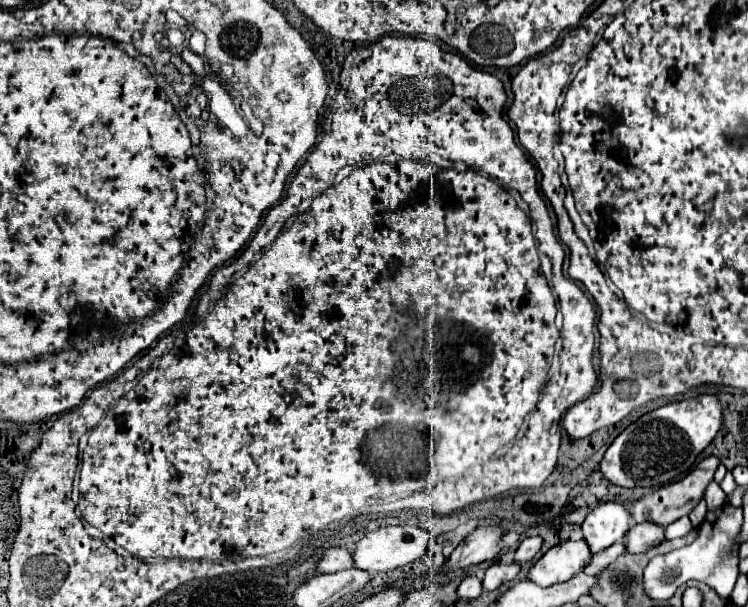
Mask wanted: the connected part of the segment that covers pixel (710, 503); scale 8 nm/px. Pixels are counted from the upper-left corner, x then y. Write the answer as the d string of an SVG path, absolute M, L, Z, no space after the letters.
M711 482L705 492L705 502L707 502L707 510L717 510L719 506L723 506L727 502L727 494L721 490L721 486L717 482Z

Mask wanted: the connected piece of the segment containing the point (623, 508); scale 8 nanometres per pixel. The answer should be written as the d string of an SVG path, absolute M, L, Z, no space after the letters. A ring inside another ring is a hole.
M605 502L589 512L585 522L581 524L581 530L591 552L599 552L615 542L623 542L627 530L631 530L633 524L635 522L627 504Z

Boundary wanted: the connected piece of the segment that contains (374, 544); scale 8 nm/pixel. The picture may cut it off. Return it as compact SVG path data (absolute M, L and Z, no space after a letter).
M385 526L375 532L369 532L365 538L361 538L357 542L353 560L355 560L357 568L367 570L371 574L387 572L387 570L395 570L399 566L405 566L409 562L423 558L429 542L431 542L431 536L425 530L421 530L419 526Z

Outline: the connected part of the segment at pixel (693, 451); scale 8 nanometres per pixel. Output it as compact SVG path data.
M703 394L693 400L667 404L649 414L643 414L637 422L627 426L607 448L599 470L615 486L621 488L653 488L665 486L683 478L697 456L711 444L723 424L719 400Z

